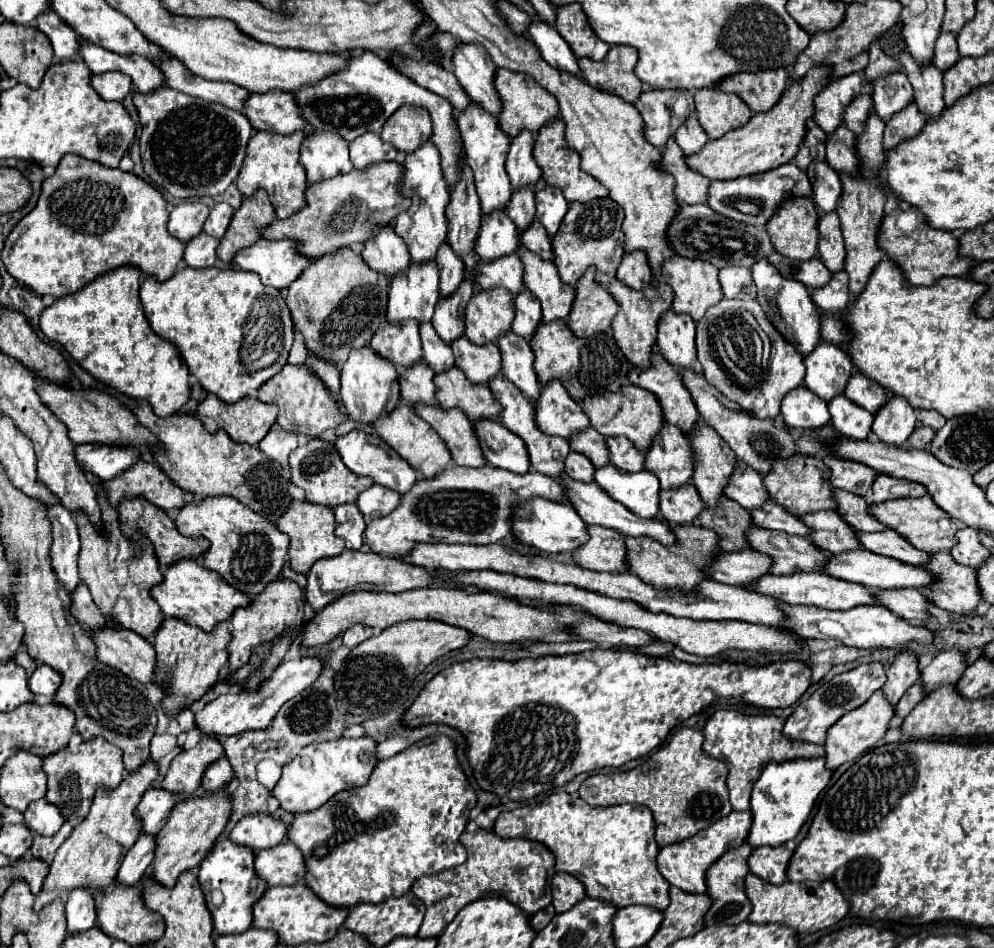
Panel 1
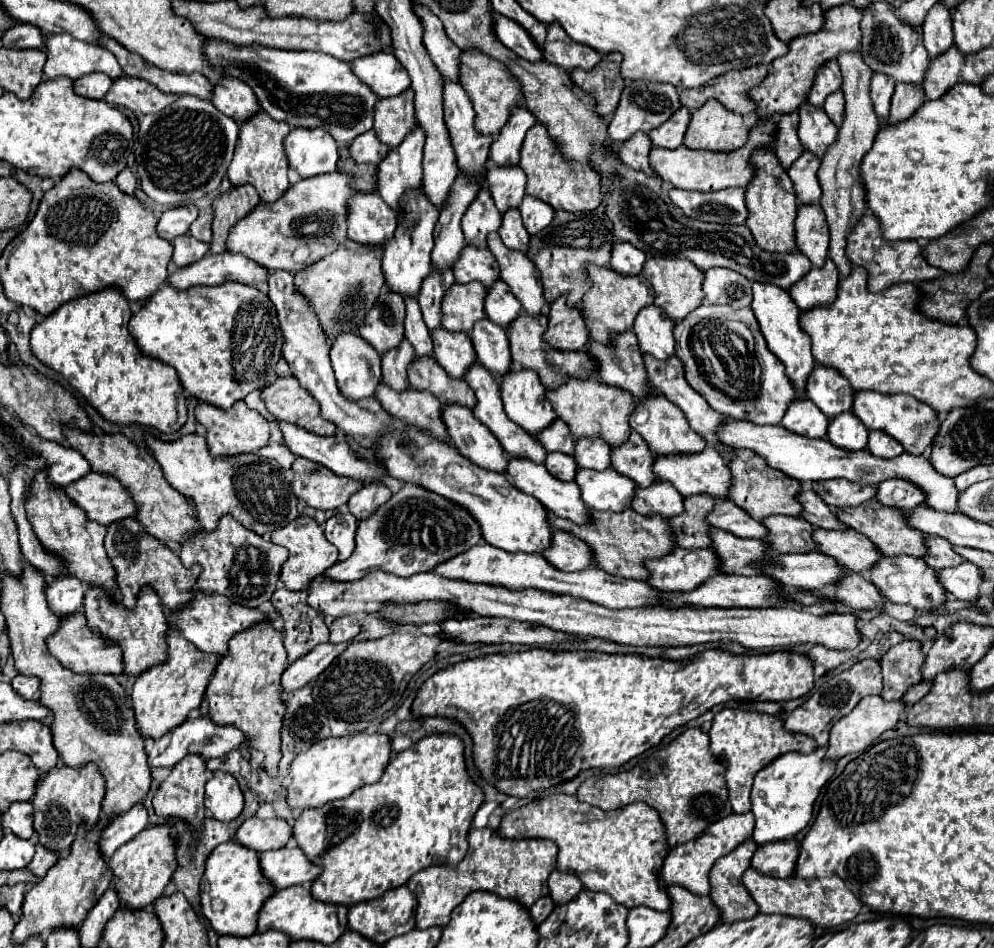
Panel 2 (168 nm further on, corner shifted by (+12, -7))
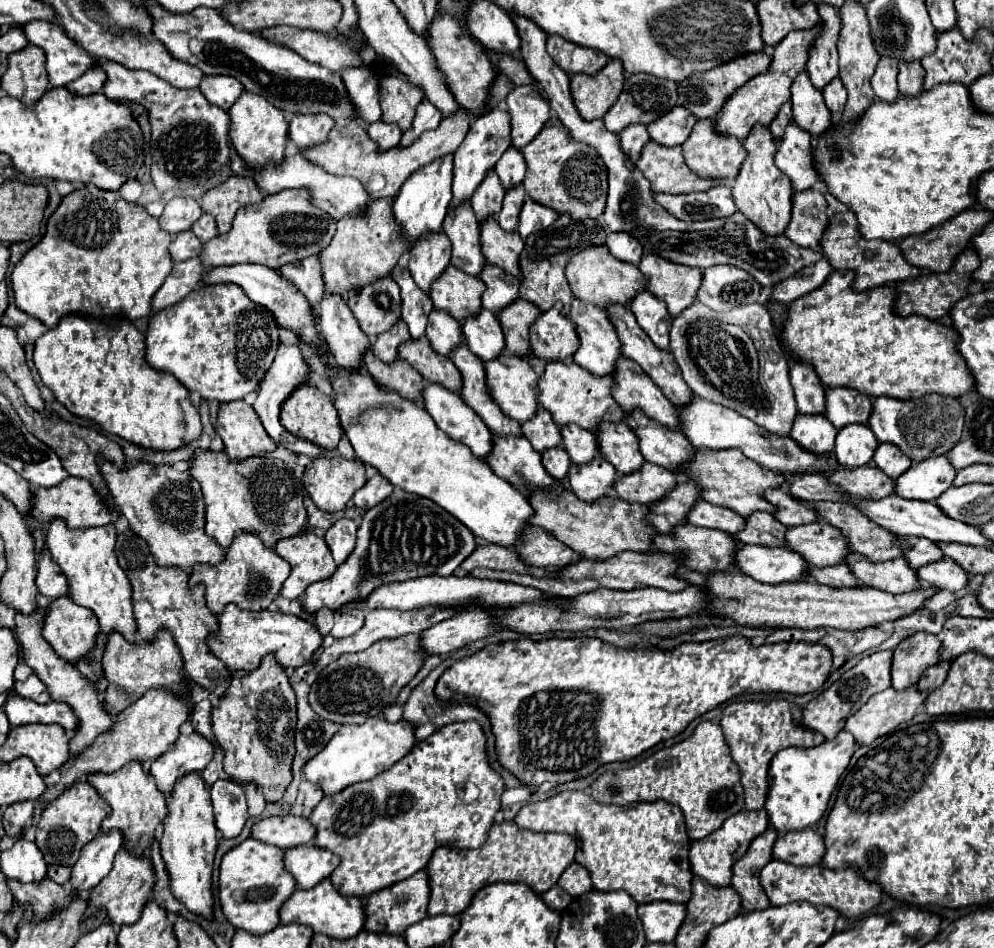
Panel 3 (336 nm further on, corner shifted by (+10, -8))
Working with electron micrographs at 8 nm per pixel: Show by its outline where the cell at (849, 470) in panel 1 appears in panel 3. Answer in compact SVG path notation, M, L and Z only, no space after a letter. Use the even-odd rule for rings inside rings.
M872 465L856 469L838 469L830 473L830 481L836 483L844 493L858 499L882 499L894 493L896 481L884 471Z

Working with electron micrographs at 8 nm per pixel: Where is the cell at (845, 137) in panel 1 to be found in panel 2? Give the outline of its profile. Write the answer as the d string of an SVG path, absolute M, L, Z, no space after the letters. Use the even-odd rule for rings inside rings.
M806 102L800 106L798 138L804 150L810 150L816 158L822 158L836 140L838 128L830 122L822 108L810 108Z

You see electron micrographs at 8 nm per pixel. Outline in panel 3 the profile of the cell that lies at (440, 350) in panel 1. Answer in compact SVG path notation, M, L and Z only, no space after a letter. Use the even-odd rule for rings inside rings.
M396 265L390 275L402 289L402 319L408 323L410 335L414 339L424 337L424 329L428 323L428 313L432 311L432 301L430 297L420 291L420 287L414 283L412 275L408 269Z

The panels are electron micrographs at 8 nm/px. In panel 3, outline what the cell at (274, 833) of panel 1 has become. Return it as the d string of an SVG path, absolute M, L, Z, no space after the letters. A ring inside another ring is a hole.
M286 815L286 817L268 817L254 825L252 837L282 849L298 847L304 843L310 843L316 835L316 829L312 827L308 817L298 815Z

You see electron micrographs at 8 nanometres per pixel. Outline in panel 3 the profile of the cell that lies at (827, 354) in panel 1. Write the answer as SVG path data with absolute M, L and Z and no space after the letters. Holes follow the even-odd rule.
M826 389L826 417L836 429L850 423L866 423L872 413L872 399L854 389Z

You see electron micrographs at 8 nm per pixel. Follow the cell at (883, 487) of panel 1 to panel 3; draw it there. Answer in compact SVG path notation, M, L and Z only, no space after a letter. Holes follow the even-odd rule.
M940 455L940 459L928 459L924 463L912 463L912 467L896 479L896 495L904 499L934 501L952 487L954 477L956 469L948 463L948 455Z

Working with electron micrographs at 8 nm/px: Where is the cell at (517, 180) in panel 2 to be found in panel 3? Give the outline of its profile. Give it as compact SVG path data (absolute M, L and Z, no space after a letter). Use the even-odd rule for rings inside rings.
M510 147L500 157L500 161L496 163L494 169L496 169L504 189L510 189L510 187L522 183L522 179L526 175L526 161L522 157L522 151L516 151L516 147Z

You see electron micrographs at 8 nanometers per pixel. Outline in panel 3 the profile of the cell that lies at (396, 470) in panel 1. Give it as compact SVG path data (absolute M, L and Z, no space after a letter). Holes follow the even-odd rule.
M280 343L278 351L276 351L276 359L272 361L272 367L266 371L264 379L260 381L260 387L258 387L258 391L256 391L258 397L256 397L256 401L254 401L252 407L254 407L254 411L260 415L262 425L264 425L264 429L268 431L268 435L270 435L278 445L284 445L288 451L294 451L294 453L318 457L318 455L326 455L326 451L322 451L322 449L316 447L314 443L308 443L308 441L304 441L304 439L300 439L300 437L294 437L294 435L288 433L288 431L282 427L282 423L280 423L282 403L292 395L292 391L294 391L298 385L306 383L308 373L310 373L310 367L308 367L308 363L304 363L304 357L302 357L300 347L298 347L298 345L282 345L282 343Z

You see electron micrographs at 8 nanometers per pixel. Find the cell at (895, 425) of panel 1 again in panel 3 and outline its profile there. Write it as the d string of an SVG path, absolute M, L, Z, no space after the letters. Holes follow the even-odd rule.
M888 443L878 445L876 455L874 455L874 463L876 463L878 469L882 469L892 479L898 479L912 465L908 455L904 455L898 447L892 447Z

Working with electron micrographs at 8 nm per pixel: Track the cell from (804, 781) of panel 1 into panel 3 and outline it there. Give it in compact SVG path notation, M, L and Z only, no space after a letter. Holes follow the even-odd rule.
M840 731L832 741L824 741L816 747L788 747L778 751L770 763L770 791L766 799L770 825L778 831L814 827L826 813L832 791L846 771L854 751L856 739L848 731Z

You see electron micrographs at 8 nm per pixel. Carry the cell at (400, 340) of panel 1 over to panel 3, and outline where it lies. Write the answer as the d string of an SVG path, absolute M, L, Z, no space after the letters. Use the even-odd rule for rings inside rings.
M392 277L378 279L360 291L350 291L348 307L358 319L360 329L374 339L400 319L400 287Z

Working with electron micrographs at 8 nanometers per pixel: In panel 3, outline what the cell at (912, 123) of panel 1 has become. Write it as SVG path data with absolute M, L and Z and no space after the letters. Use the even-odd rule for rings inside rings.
M898 63L898 87L902 95L918 95L922 91L924 67L920 63Z

